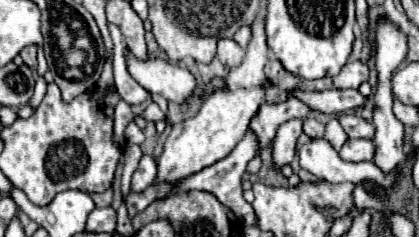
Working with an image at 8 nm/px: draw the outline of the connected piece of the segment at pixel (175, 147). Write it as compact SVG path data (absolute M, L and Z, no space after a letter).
M258 22L252 26L252 40L246 50L246 58L240 66L232 68L226 74L228 90L226 92L214 92L206 98L200 112L184 122L178 122L172 126L170 136L164 142L164 150L158 158L158 174L156 184L180 184L180 180L186 180L188 176L200 172L206 166L212 166L214 162L222 160L232 152L232 148L244 138L244 132L248 130L250 118L258 112L258 106L264 102L264 64L266 64L266 34L264 24Z

